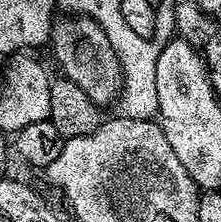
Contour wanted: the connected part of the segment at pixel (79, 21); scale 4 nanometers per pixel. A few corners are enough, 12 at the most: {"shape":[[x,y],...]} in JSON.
{"shape":[[63,16],[49,46],[62,77],[101,108],[123,69],[93,19]]}

